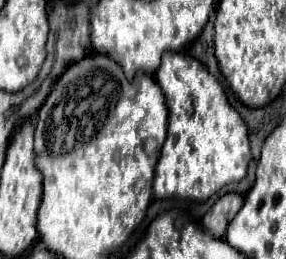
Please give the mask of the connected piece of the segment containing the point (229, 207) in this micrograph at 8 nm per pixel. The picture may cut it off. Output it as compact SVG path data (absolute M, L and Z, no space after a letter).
M227 193L221 199L217 199L217 203L205 213L203 217L203 227L215 235L215 237L223 237L223 233L227 231L229 223L233 221L233 217L237 215L237 211L243 207L243 195L237 193Z

